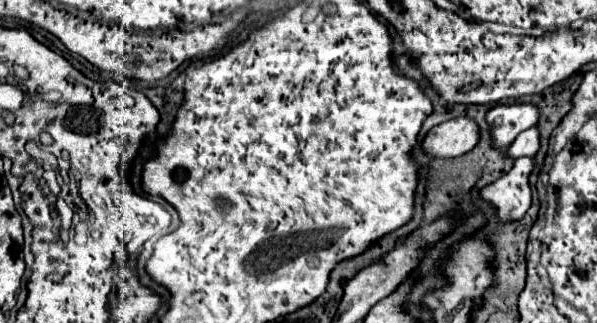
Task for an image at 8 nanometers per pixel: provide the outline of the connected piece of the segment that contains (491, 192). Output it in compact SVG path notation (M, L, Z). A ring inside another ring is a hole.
M519 158L505 176L479 190L479 200L493 206L499 222L515 222L531 206L531 188L527 182L531 170L533 158Z

